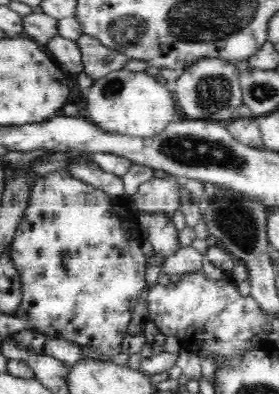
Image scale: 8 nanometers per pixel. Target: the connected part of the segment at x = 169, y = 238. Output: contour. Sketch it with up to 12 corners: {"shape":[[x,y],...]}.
{"shape":[[141,212],[138,224],[157,257],[180,248],[180,232],[167,214]]}

